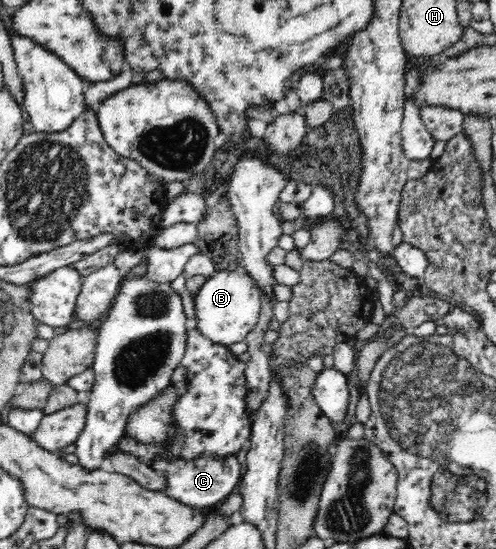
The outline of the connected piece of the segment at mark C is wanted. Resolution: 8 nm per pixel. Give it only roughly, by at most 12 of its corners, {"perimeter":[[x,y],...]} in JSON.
{"perimeter":[[236,456],[158,459],[165,493],[186,506],[218,506],[243,478]]}

